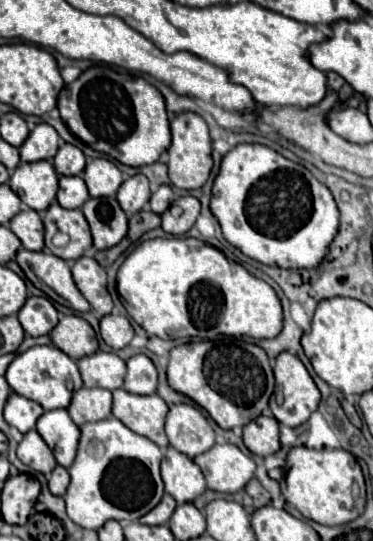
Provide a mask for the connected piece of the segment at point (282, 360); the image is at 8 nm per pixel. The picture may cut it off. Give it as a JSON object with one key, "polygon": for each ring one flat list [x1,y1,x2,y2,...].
{"polygon":[[282,352,276,358,274,378,276,378,276,390,274,390,274,396,270,398,270,410,272,410,274,418,280,424,290,426,290,428,296,428,296,426,304,424,320,404,320,390,316,388,316,384,312,380,312,376,308,374,306,366,300,362,298,356,294,356,290,352]]}

